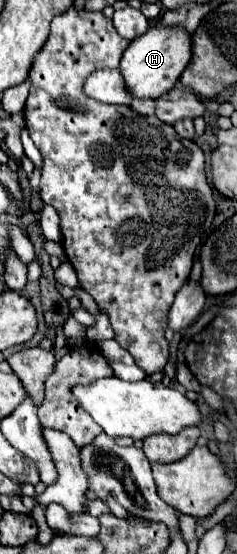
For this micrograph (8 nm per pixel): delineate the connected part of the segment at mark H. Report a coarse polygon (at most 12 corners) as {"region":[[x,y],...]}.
{"region":[[151,24],[119,66],[133,98],[159,98],[191,60],[193,36]]}

